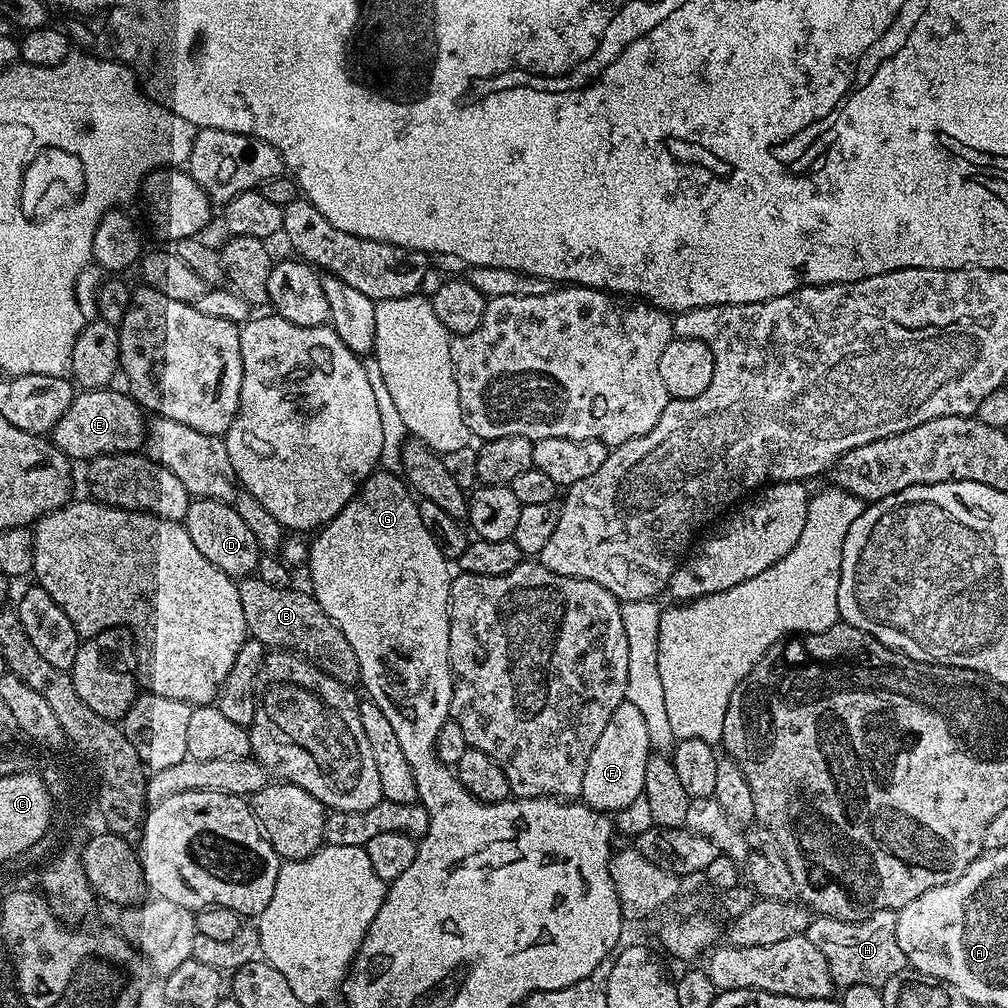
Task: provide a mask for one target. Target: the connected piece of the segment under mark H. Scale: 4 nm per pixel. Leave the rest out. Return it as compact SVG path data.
M895 911L875 912L859 924L817 915L810 922L806 935L810 942L814 942L814 946L818 946L818 950L822 950L830 966L833 983L841 989L855 984L880 988L890 978L894 978L894 974L905 971L902 946L898 946Z

